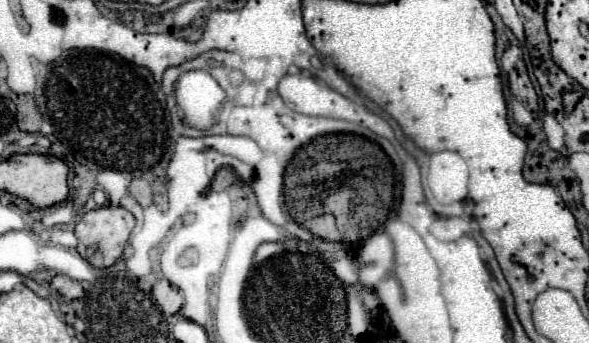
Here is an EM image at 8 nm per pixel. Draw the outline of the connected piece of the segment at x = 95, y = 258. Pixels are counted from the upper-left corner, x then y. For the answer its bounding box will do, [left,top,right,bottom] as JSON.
[75,206,135,268]

